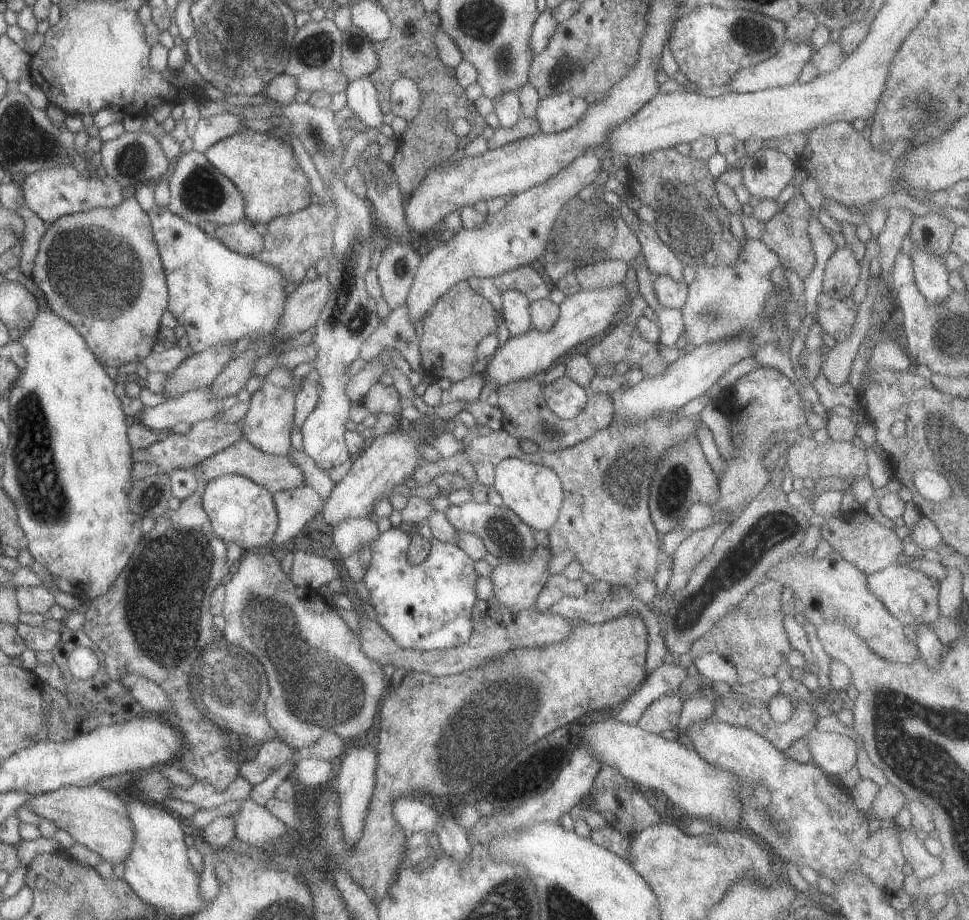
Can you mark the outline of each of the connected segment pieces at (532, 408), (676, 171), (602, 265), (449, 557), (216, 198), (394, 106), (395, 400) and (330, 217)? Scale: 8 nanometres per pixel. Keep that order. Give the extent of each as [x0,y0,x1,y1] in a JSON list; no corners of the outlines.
[[494,378,613,452],[624,147,746,268],[572,259,628,291],[361,527,478,651],[167,151,244,225],[389,77,421,122],[359,381,400,419],[256,198,337,284]]

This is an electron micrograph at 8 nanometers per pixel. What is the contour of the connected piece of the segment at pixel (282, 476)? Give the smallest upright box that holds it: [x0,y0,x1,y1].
[192,438,304,494]

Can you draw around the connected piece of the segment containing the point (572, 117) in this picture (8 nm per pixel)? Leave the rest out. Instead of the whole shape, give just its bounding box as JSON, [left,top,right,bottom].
[533,93,587,133]

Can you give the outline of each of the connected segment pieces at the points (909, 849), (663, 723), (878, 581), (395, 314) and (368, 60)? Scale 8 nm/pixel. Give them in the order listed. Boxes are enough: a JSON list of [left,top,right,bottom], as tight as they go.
[[894,827,941,879],[637,693,682,734],[866,564,939,626],[357,304,424,372],[340,25,377,82]]

